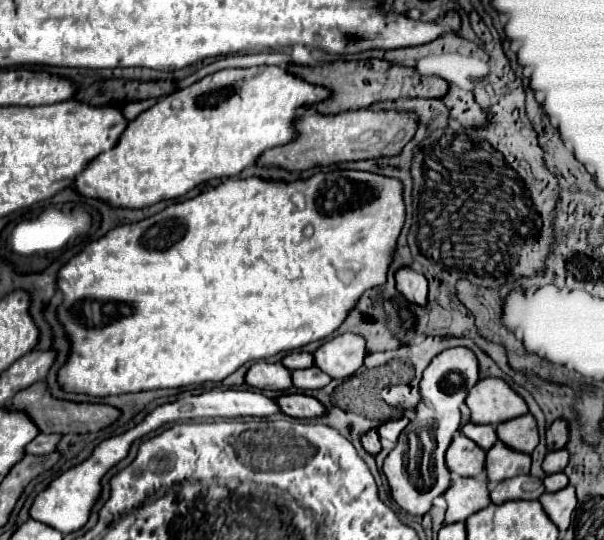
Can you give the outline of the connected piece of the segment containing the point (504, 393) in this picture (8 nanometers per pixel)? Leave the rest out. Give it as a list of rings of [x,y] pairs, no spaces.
[[[501,378],[479,380],[465,398],[473,424],[501,424],[527,412],[527,404]]]

